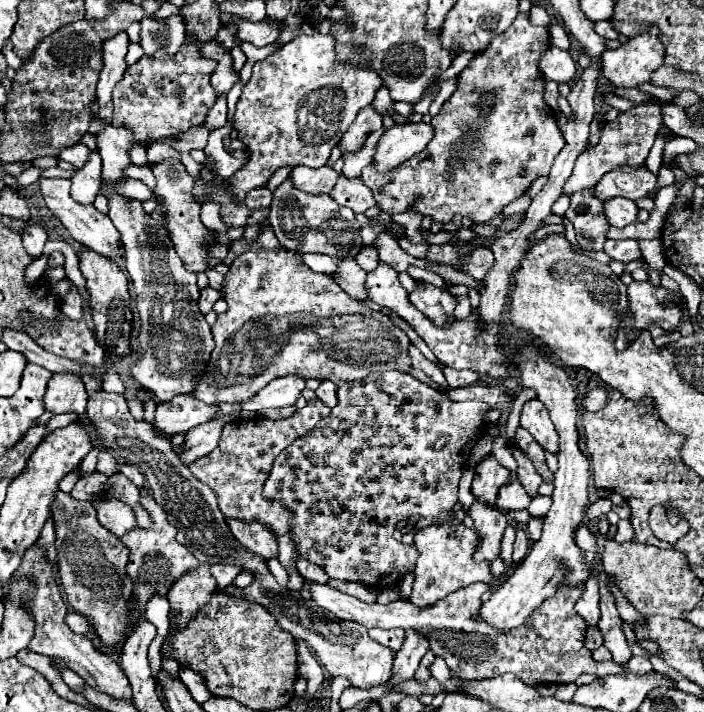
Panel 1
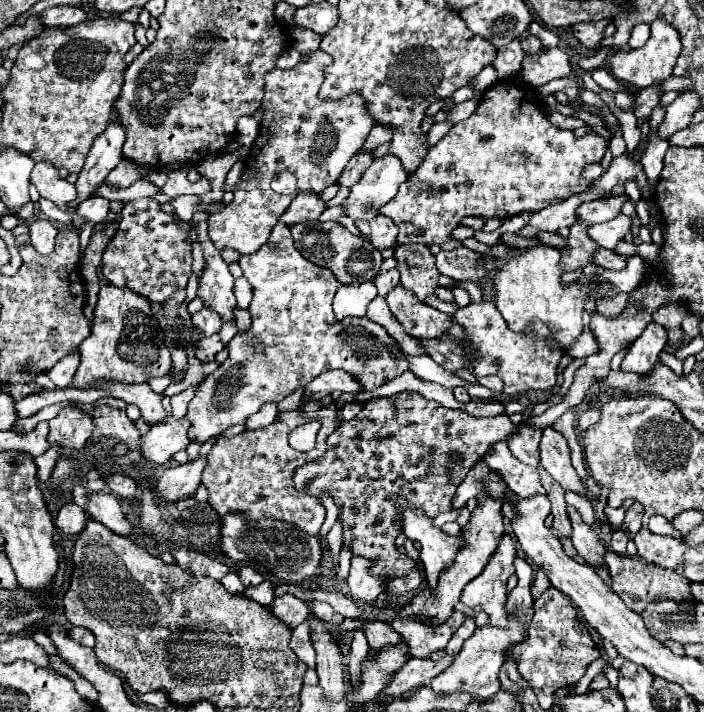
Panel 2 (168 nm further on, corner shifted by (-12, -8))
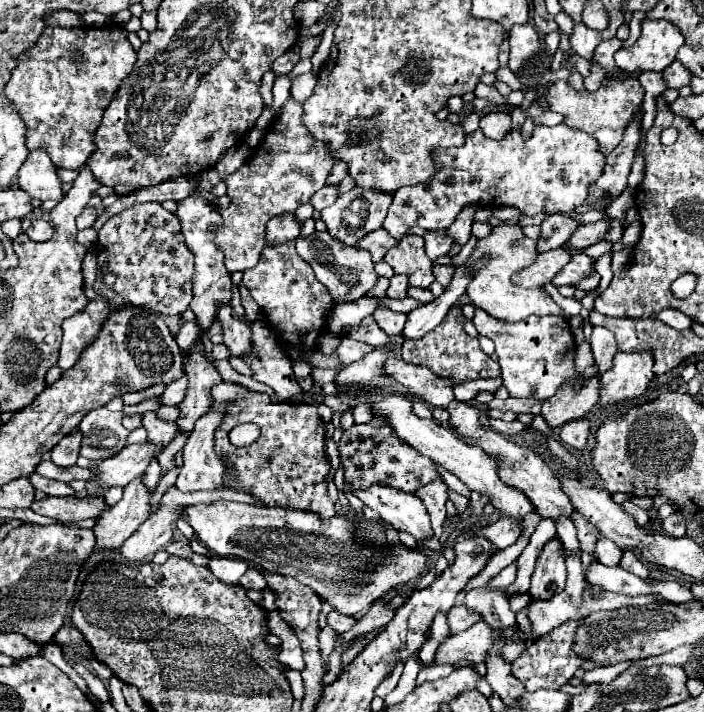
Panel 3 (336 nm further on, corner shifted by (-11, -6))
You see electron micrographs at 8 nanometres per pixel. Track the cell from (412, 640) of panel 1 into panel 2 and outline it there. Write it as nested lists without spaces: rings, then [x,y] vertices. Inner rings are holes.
[[[454,611],[452,617],[436,629],[418,621],[402,621],[402,619],[392,619],[390,625],[394,631],[404,635],[404,641],[408,643],[410,653],[414,657],[430,657],[430,653],[446,649],[448,641],[456,633],[456,629],[464,623],[464,619],[466,615],[462,611]]]

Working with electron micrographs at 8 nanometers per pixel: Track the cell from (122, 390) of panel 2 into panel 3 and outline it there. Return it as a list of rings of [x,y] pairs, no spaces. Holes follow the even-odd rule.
[[[145,411],[143,413],[143,427],[147,429],[147,439],[155,441],[155,443],[161,443],[161,445],[167,445],[177,431],[175,423],[161,419],[155,411]]]

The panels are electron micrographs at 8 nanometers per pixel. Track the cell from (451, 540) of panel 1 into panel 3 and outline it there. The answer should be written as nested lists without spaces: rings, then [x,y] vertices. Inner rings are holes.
[[[371,485],[355,495],[397,531],[407,531],[417,541],[433,537],[429,513],[417,495],[403,493],[387,485]]]

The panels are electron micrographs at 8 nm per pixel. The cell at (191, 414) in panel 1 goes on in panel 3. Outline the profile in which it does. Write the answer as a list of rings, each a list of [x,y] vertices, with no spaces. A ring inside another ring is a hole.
[[[145,441],[141,445],[125,445],[115,457],[109,457],[97,467],[97,483],[107,487],[125,487],[141,477],[149,463],[161,453],[161,445]]]

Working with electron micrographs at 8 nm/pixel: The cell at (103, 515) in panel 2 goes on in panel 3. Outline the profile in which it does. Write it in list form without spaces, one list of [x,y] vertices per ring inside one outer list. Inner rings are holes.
[[[39,473],[31,475],[31,483],[35,485],[35,489],[47,493],[47,495],[75,495],[73,487],[65,481],[55,481],[55,479],[45,479]]]

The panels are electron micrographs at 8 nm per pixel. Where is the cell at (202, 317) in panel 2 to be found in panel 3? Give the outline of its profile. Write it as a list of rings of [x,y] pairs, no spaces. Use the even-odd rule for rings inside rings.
[[[187,321],[181,329],[179,329],[179,333],[175,335],[175,341],[177,341],[177,345],[185,351],[189,345],[191,345],[191,341],[197,341],[197,337],[201,335],[201,325],[197,323],[197,321]]]

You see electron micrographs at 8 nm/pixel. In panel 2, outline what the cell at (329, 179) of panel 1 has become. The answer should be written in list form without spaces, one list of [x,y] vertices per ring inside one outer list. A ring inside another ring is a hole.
[[[302,193],[302,195],[296,195],[296,199],[290,203],[290,207],[284,211],[284,215],[278,221],[292,227],[296,223],[306,223],[306,221],[318,219],[324,209],[326,209],[326,203],[320,201],[318,195]]]

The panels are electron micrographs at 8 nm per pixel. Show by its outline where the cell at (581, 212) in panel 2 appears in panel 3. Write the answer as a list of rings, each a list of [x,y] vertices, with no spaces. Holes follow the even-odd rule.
[[[555,213],[551,217],[547,217],[541,223],[541,239],[537,241],[539,251],[551,251],[561,247],[565,241],[569,241],[569,237],[575,233],[575,229],[581,225],[581,221],[569,217],[569,215],[561,215]]]

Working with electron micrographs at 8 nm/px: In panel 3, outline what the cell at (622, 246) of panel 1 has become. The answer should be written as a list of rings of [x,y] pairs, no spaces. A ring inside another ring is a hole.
[[[573,253],[571,261],[555,275],[555,281],[553,285],[559,287],[559,285],[565,285],[565,283],[571,283],[571,285],[577,285],[581,283],[587,275],[591,275],[595,271],[595,259],[591,259],[589,255],[585,253]]]

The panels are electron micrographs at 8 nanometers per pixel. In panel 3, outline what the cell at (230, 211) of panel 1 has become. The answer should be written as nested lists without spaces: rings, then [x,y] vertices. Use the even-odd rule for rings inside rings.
[[[293,97],[287,99],[287,103],[281,107],[279,115],[271,121],[267,127],[267,133],[259,147],[253,151],[249,161],[243,163],[241,169],[237,169],[233,175],[227,177],[227,195],[231,197],[231,205],[221,211],[223,225],[215,225],[213,235],[219,245],[219,249],[225,253],[225,267],[229,273],[235,271],[245,271],[253,265],[257,265],[259,255],[263,251],[263,241],[265,241],[265,225],[271,217],[281,215],[281,213],[293,213],[299,205],[309,203],[313,193],[317,193],[325,183],[331,173],[331,167],[335,163],[335,157],[325,141],[317,141],[307,127],[303,125],[303,103],[295,101]]]

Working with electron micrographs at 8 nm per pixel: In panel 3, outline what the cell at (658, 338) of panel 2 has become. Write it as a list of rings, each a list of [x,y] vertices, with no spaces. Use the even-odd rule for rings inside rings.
[[[631,351],[617,353],[613,357],[613,367],[601,375],[601,405],[611,405],[635,399],[645,393],[653,375],[653,351]]]

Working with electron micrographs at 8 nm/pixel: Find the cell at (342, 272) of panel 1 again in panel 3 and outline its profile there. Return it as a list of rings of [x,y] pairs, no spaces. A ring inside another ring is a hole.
[[[377,307],[373,311],[373,319],[377,321],[377,325],[391,337],[397,337],[403,333],[403,327],[405,327],[405,321],[407,321],[407,315],[405,313],[395,313],[387,307]]]

